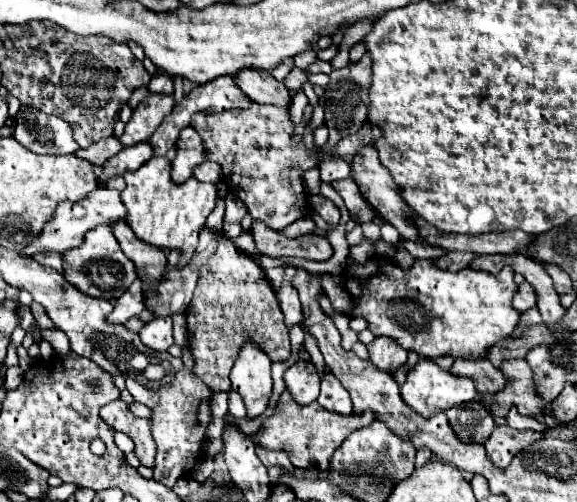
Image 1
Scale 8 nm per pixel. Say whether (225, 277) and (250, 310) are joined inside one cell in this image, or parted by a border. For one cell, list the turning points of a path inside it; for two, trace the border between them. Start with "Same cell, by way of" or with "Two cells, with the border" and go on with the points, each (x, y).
Same cell, by way of (234, 299)

